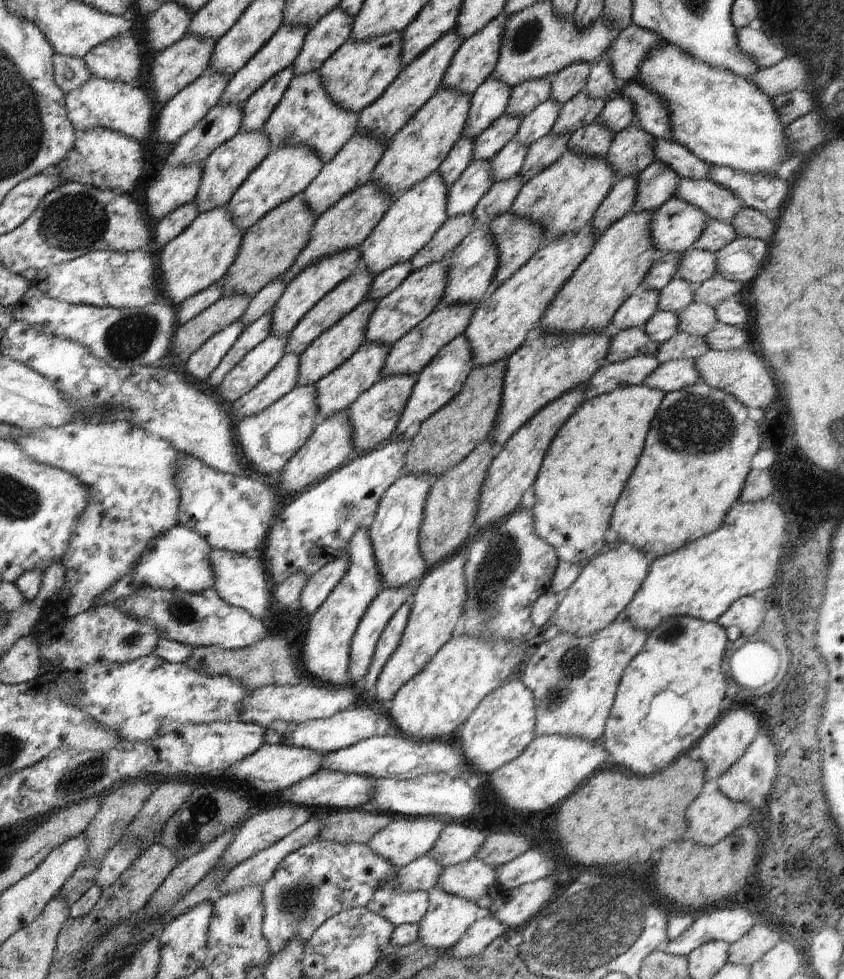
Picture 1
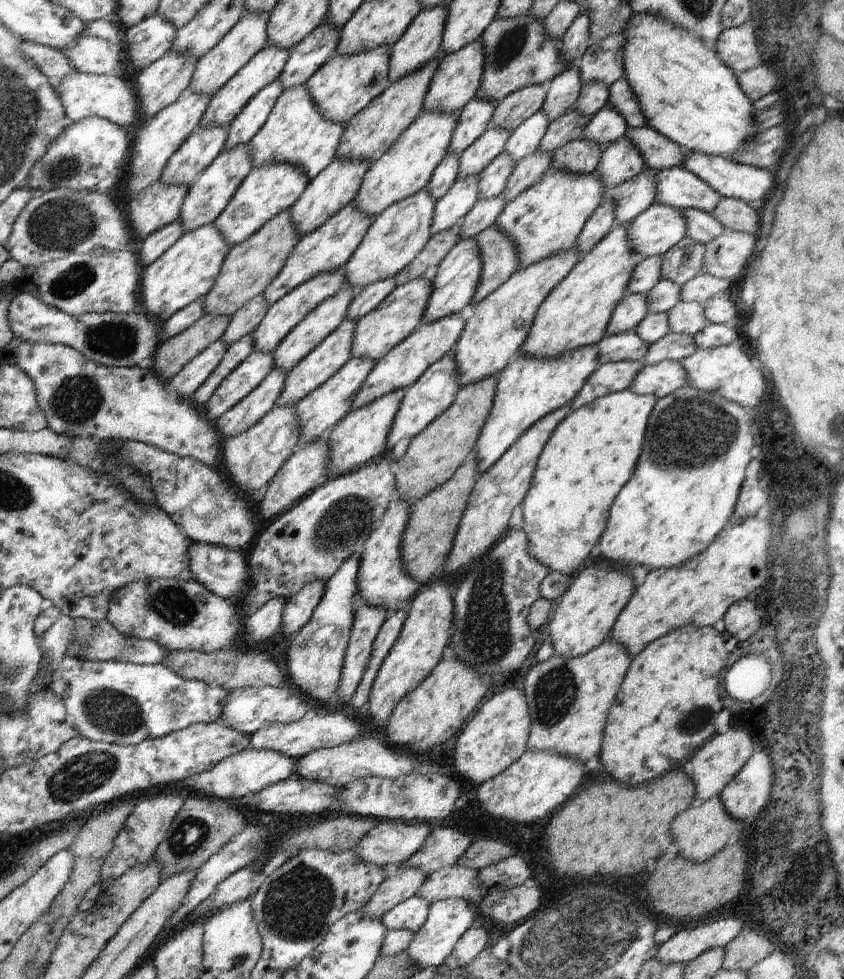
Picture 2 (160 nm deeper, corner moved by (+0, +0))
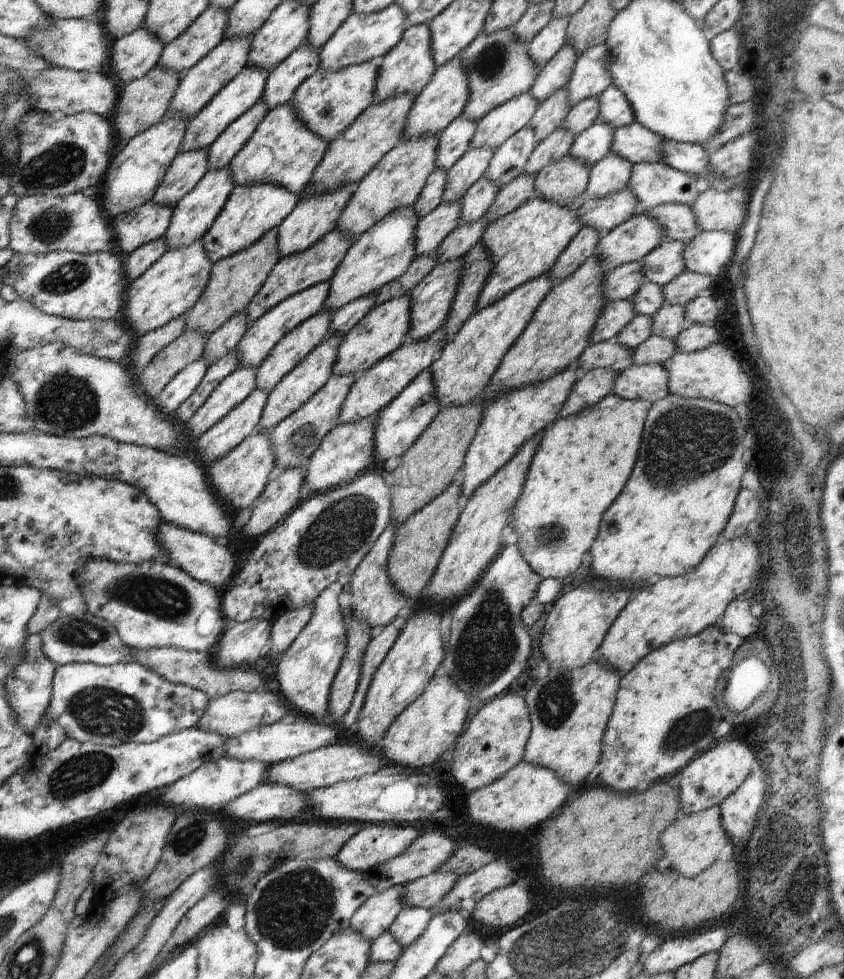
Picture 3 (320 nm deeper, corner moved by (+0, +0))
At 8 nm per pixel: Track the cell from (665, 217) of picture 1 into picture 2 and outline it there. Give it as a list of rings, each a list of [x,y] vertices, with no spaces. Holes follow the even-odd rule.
[[[652,203],[628,225],[633,251],[643,257],[663,255],[686,237],[685,218],[675,208]]]

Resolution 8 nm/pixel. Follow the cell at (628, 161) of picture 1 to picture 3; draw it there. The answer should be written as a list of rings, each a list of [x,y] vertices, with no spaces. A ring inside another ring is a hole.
[[[609,154],[591,167],[586,196],[599,199],[627,188],[633,164],[616,154]]]

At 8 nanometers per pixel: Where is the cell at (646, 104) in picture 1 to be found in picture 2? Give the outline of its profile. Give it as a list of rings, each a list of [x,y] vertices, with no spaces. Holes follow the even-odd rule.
[[[625,78],[618,79],[609,86],[609,97],[606,105],[613,109],[616,108],[630,128],[640,128],[647,125],[639,102]]]

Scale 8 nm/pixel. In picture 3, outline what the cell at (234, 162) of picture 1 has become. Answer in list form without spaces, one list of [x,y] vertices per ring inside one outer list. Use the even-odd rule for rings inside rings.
[[[229,166],[206,171],[202,180],[173,207],[168,230],[166,230],[163,236],[166,250],[176,250],[177,248],[187,247],[196,241],[203,240],[208,229],[220,214],[222,207],[226,204],[228,197],[232,194],[234,187],[235,184],[232,182]]]

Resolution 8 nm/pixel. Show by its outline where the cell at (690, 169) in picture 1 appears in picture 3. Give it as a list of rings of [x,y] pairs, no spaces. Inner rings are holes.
[[[630,123],[614,129],[610,154],[633,163],[657,163],[661,160],[659,135],[640,123]]]

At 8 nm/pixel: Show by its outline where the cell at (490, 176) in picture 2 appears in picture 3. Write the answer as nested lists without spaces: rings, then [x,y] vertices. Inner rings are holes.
[[[485,174],[470,186],[461,198],[459,225],[470,224],[484,217],[490,205],[493,204],[499,188],[489,178],[486,178]]]

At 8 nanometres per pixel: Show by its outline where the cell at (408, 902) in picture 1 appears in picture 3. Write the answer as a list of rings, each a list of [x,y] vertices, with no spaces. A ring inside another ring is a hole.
[[[406,907],[388,927],[403,952],[426,930],[433,917],[431,910]]]

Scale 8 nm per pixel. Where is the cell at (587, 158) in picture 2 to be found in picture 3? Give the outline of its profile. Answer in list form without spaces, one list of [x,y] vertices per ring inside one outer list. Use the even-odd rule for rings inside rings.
[[[566,156],[557,163],[550,163],[535,176],[534,197],[551,199],[570,207],[586,196],[590,168],[579,160]]]

